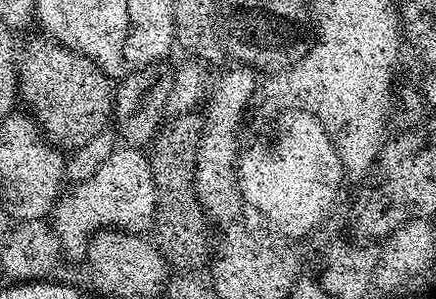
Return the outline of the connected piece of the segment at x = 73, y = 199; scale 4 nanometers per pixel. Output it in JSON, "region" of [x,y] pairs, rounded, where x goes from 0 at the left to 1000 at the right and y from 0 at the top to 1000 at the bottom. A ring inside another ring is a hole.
{"region":[[[266,492],[259,518],[222,559],[200,605],[179,609],[165,645],[147,642],[126,676],[112,749],[135,789],[142,843],[163,860],[197,863],[200,813],[220,779],[271,766],[284,779],[337,786],[356,746],[356,649],[344,522],[328,498]]]}

